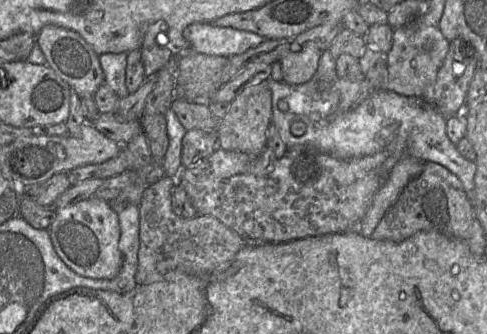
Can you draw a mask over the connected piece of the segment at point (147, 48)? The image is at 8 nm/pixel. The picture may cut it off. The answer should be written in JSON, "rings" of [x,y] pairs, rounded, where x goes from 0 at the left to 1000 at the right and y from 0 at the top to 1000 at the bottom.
{"rings":[[[335,63],[310,75],[294,108],[290,168],[302,234],[316,228],[359,171],[347,144],[324,132],[322,105],[329,90],[343,96],[343,72]]]}

